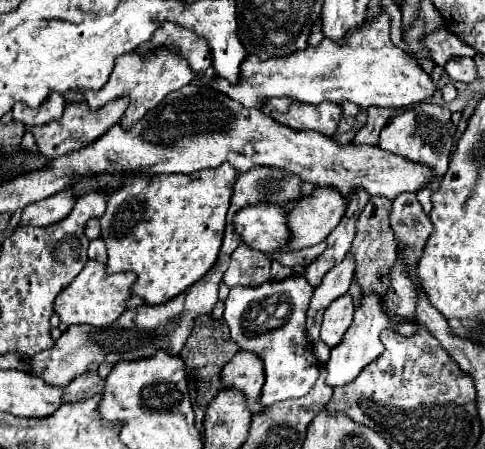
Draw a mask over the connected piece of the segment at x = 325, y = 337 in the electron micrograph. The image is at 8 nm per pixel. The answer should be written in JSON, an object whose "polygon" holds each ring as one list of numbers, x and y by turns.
{"polygon":[[350,293,330,303,330,307,324,313,322,331,320,331,320,337,328,347,336,347,336,343,342,341,344,333,352,323,352,315,354,315,354,301]]}

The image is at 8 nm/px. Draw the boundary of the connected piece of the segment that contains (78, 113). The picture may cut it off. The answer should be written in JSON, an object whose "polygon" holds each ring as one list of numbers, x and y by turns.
{"polygon":[[120,97,118,101,114,99,112,103,106,103,104,107,92,111,88,107,88,103,68,103,66,109,64,109,64,115,60,121,52,121,52,123,46,123,42,127,32,127,32,135,36,139,36,145,40,149,42,155,50,157,50,159,56,159,60,155,68,155,72,151,78,151,82,149,84,145,90,145,94,143,98,137,102,137,114,123,120,121,120,117,124,115,128,107,128,97]]}

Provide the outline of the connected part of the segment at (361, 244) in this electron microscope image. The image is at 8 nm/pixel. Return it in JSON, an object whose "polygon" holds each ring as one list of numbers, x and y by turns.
{"polygon":[[370,197,368,205,364,207,364,211,360,213,356,227,358,233,354,237,352,243,352,253,356,259,356,281,360,285,362,293,370,293,376,291,380,297,388,291,390,287,390,279,388,273,396,261,396,253,398,253,398,243,394,237,394,231,390,227,390,209,392,209,392,201,384,199,384,197]]}

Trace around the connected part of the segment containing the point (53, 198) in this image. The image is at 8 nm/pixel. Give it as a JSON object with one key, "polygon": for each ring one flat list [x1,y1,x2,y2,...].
{"polygon":[[60,191,56,195,50,195,44,201,32,203,24,209,22,213,22,225,34,225,34,227,46,227,52,223,62,221,64,217,70,215,72,207,76,203,76,197,72,195,72,191]]}

